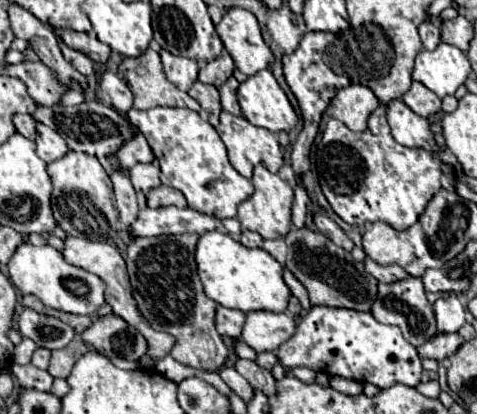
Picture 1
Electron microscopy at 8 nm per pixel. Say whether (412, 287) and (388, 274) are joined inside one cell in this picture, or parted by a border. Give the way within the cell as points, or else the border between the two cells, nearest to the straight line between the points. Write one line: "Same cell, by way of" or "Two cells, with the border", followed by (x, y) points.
Two cells, with the border (377, 283), (391, 284), (392, 282), (403, 280), (404, 278), (407, 278), (409, 275)

